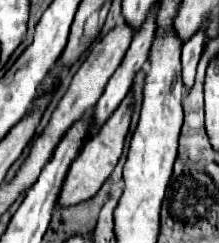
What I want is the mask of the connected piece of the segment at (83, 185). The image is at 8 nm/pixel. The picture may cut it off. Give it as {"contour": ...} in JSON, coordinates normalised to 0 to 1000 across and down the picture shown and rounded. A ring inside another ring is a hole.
{"contour":[[[584,379],[575,403],[548,420],[548,436],[521,453],[521,469],[457,519],[457,535],[429,551],[429,568],[411,568],[384,593],[384,617],[356,634],[356,650],[329,667],[329,691],[311,700],[311,724],[292,741],[292,774],[274,798],[274,840],[265,848],[329,848],[356,840],[374,823],[420,815],[457,765],[484,749],[484,733],[511,716],[521,683],[539,675],[548,642],[557,642],[557,609],[566,609],[566,568],[584,551],[594,502],[603,502],[603,461],[612,461],[612,387]]]}

